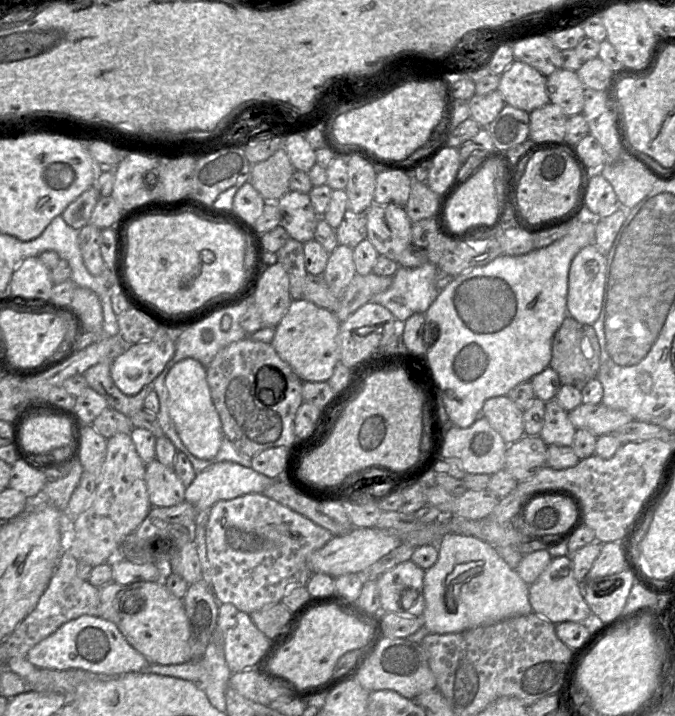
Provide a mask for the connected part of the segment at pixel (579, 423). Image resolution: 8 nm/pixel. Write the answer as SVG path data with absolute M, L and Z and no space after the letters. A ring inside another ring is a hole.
M582 403L569 411L569 419L576 429L586 429L596 436L610 434L634 420L627 412L612 409L603 403Z

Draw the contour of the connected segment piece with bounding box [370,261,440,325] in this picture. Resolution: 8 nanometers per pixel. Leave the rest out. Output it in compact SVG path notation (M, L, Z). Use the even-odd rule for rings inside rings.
M427 262L416 268L399 266L391 286L372 297L370 302L387 308L403 324L415 313L423 313L439 295L436 287L437 265Z

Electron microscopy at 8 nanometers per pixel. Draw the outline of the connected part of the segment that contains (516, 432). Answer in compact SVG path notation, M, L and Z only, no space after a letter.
M508 396L487 399L481 411L506 443L514 443L525 435L523 414L524 410Z

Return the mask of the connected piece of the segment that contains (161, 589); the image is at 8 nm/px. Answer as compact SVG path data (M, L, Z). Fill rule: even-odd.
M138 581L125 585L109 582L99 588L99 594L100 617L113 622L126 641L141 653L149 664L173 665L192 661L190 628L183 601L174 596L162 581Z

